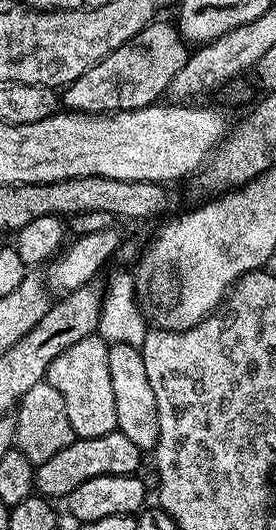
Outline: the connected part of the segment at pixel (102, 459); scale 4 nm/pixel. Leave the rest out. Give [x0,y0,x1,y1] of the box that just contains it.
[35,431,143,499]

